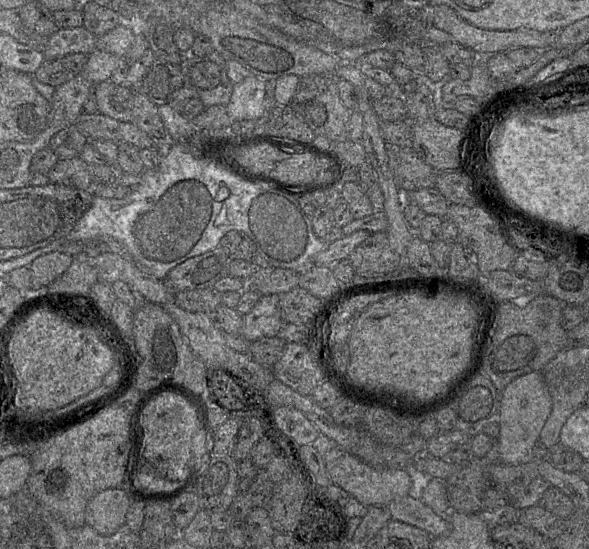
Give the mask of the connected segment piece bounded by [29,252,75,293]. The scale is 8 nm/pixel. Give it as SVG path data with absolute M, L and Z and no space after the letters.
M52 252L36 258L29 266L30 293L46 289L70 267L74 259L72 255L60 252Z

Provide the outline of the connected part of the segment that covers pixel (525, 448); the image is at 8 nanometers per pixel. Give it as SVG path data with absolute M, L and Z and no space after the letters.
M534 371L512 380L500 393L499 425L500 433L497 439L499 461L507 465L519 465L532 462L532 448L539 440L541 430L552 409L552 400L545 383L542 371Z

